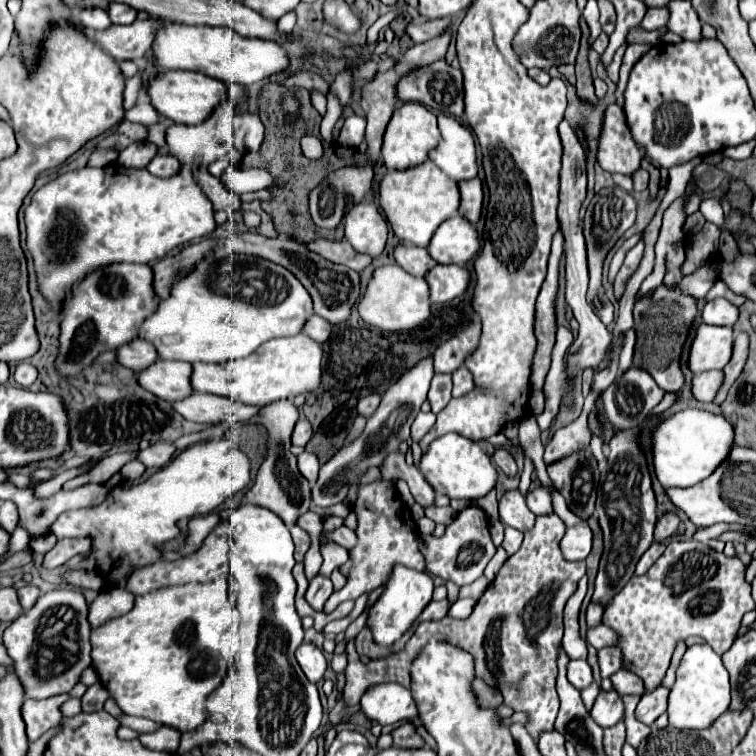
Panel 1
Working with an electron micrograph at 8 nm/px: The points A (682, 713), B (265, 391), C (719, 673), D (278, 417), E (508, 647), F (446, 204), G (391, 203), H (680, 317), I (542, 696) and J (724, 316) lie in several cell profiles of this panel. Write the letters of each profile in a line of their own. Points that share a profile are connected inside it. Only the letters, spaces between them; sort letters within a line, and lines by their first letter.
A C
B
D
E I
F G
H
J

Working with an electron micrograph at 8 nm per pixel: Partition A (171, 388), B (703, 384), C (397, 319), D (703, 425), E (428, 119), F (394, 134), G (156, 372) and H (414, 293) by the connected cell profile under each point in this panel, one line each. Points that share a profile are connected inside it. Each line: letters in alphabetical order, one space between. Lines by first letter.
A G
B
C H
D
E F

